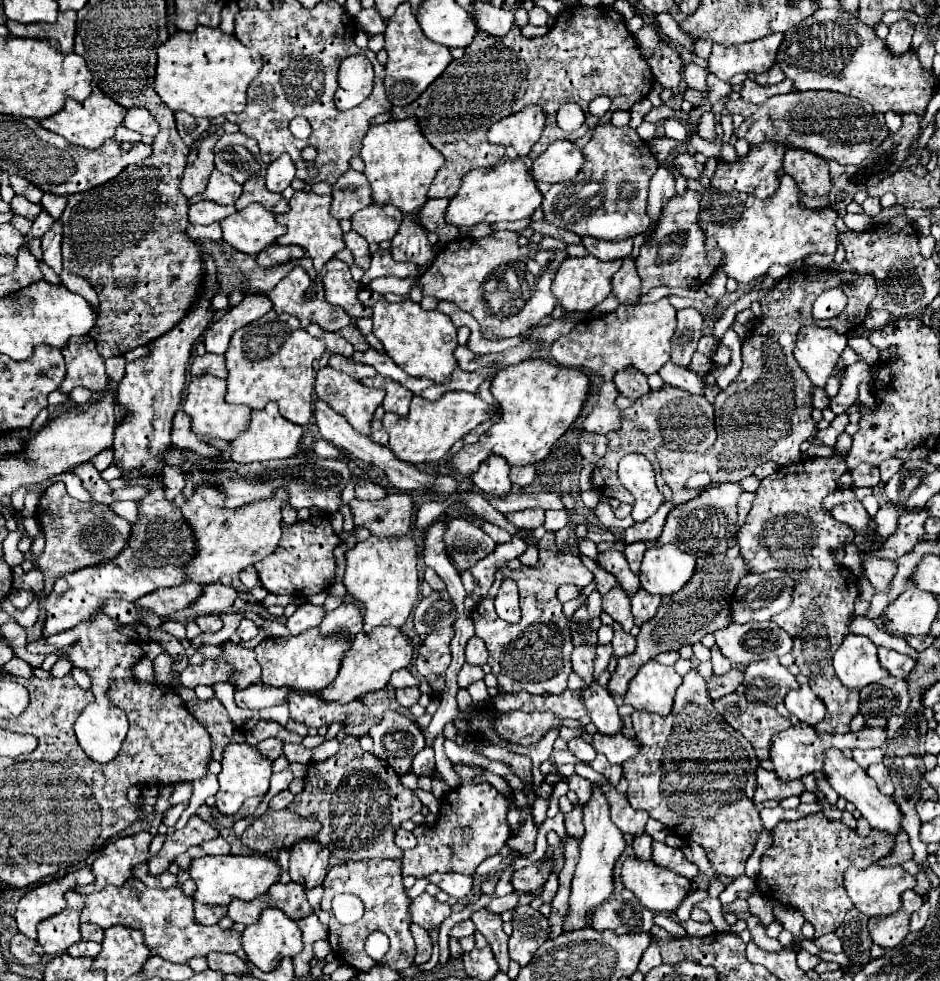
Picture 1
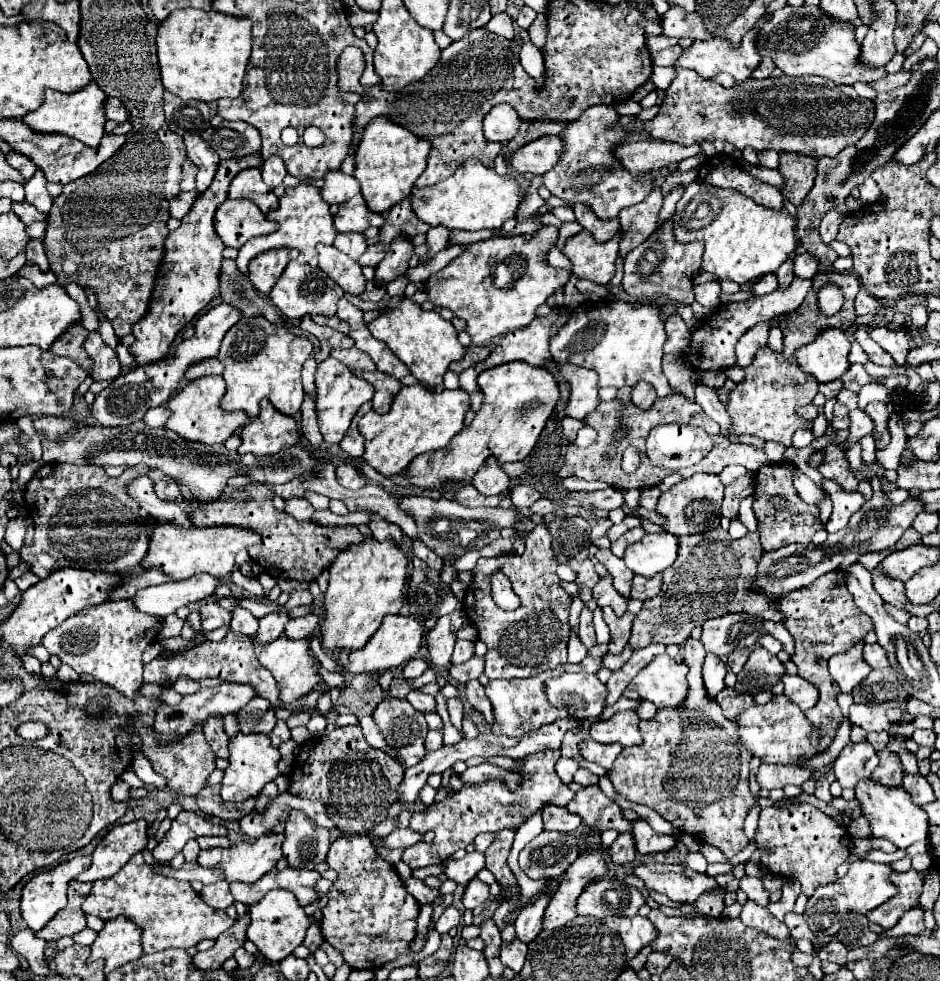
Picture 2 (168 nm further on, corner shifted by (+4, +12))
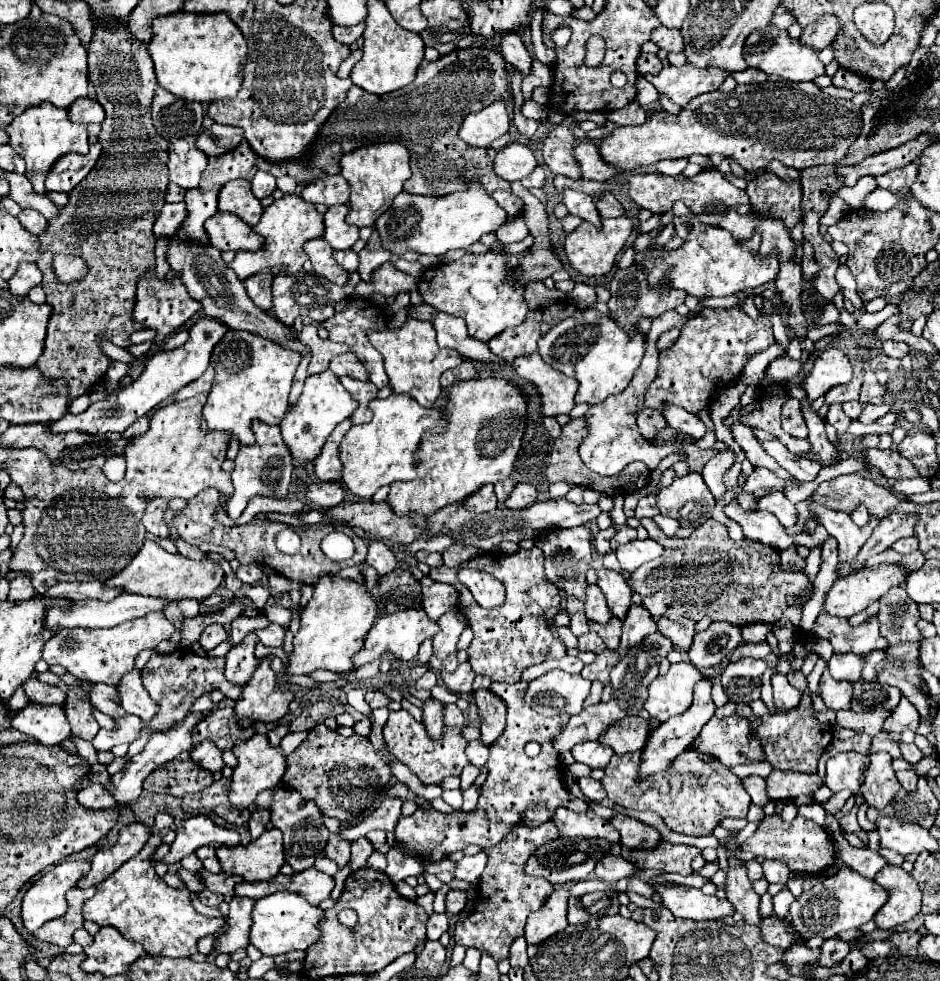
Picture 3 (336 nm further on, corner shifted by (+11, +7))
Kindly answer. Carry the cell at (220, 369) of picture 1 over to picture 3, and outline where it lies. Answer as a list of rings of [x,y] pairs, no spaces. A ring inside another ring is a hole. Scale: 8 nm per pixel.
[[[209,367],[199,379],[195,379],[195,381],[191,381],[189,385],[185,385],[183,389],[179,389],[179,391],[175,393],[175,401],[183,401],[183,399],[189,399],[189,397],[193,397],[193,395],[199,395],[199,393],[211,391],[213,375],[215,375],[215,369]]]

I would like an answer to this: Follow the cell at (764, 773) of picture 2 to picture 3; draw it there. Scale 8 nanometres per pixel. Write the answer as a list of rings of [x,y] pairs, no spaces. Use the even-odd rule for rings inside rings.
[[[771,773],[767,779],[767,797],[771,799],[787,799],[787,797],[795,797],[795,795],[811,795],[813,791],[817,791],[823,781],[821,777],[809,775],[809,773]]]

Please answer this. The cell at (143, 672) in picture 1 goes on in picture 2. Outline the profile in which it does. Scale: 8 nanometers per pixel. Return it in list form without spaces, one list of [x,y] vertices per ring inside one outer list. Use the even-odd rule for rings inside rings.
[[[228,632],[222,642],[200,642],[196,646],[192,646],[190,650],[174,654],[174,658],[172,656],[170,658],[160,658],[158,656],[152,662],[144,664],[144,682],[162,684],[168,678],[168,682],[172,684],[182,674],[186,674],[188,678],[194,678],[194,680],[200,680],[200,678],[220,678],[220,680],[226,680],[226,682],[252,684],[256,688],[258,696],[270,700],[276,708],[280,706],[280,708],[286,708],[286,710],[292,710],[292,712],[314,712],[318,700],[324,696],[324,690],[312,690],[306,696],[294,700],[294,704],[282,704],[280,688],[278,688],[274,676],[266,668],[262,668],[262,664],[258,662],[250,638],[244,636],[244,634],[234,634],[234,632]]]

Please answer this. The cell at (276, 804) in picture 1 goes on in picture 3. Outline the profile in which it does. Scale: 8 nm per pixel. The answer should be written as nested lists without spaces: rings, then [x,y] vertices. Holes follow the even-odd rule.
[[[257,809],[253,811],[251,819],[249,819],[249,833],[253,839],[257,839],[269,825],[269,811],[267,809]]]

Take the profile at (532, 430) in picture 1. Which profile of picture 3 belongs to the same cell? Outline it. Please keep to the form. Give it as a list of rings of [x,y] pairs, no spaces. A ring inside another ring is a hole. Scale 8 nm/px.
[[[489,377],[489,379],[473,379],[473,381],[459,381],[449,387],[447,403],[443,407],[449,425],[443,433],[427,433],[415,451],[415,471],[417,477],[409,483],[393,483],[387,495],[387,503],[397,515],[419,513],[419,515],[433,515],[435,511],[463,503],[471,493],[475,493],[485,483],[497,483],[511,475],[513,463],[517,459],[517,451],[521,447],[521,437],[525,431],[527,421],[527,399],[519,387],[509,383],[507,379]]]

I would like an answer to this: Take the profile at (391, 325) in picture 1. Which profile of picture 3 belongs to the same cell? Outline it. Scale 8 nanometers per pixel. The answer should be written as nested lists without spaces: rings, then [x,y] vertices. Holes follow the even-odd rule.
[[[407,321],[401,329],[391,331],[369,331],[367,339],[383,355],[385,371],[389,375],[389,387],[393,393],[409,395],[423,407],[435,407],[435,401],[441,395],[439,377],[443,371],[461,365],[463,357],[453,349],[441,349],[435,341],[435,329],[427,321]]]

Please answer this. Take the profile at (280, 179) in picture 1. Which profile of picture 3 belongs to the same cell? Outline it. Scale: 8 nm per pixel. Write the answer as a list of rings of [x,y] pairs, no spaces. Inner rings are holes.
[[[263,171],[255,173],[255,177],[253,177],[253,181],[251,181],[251,191],[253,191],[253,195],[255,195],[257,199],[269,197],[275,189],[277,189],[277,185],[275,185],[275,177],[273,177],[273,175],[263,173]]]

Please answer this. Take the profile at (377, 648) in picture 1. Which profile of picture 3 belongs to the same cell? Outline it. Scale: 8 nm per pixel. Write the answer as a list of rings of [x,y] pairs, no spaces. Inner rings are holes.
[[[405,609],[405,611],[399,611],[399,613],[383,615],[371,627],[367,641],[365,641],[365,647],[353,657],[353,663],[355,663],[355,667],[361,667],[361,665],[367,665],[373,659],[381,657],[383,653],[395,653],[401,661],[413,661],[417,657],[421,643],[425,639],[435,637],[437,631],[439,631],[439,625],[427,617],[425,609]]]

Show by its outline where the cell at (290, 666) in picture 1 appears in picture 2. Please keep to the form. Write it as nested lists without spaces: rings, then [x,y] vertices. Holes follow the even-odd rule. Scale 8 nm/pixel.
[[[286,634],[278,636],[274,642],[270,644],[258,644],[258,640],[252,638],[252,644],[254,644],[254,650],[256,650],[256,658],[260,660],[260,664],[272,672],[272,676],[278,680],[278,686],[280,686],[280,700],[282,702],[294,702],[296,698],[308,694],[310,690],[314,690],[322,676],[320,676],[320,662],[316,660],[316,656],[310,652],[310,638],[304,638],[304,640],[290,640]]]

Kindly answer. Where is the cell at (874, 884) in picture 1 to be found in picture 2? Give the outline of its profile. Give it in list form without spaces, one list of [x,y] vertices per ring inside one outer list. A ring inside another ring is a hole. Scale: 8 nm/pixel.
[[[854,860],[846,872],[846,876],[838,878],[836,882],[828,884],[824,890],[816,890],[808,900],[804,918],[810,924],[810,930],[816,936],[832,936],[838,932],[838,920],[846,912],[860,912],[866,914],[868,910],[878,908],[892,896],[896,896],[898,888],[890,880],[892,866],[890,864],[876,864],[870,860]]]

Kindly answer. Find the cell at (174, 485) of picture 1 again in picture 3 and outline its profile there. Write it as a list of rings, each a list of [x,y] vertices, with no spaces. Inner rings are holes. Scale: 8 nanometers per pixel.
[[[153,499],[147,509],[145,509],[145,515],[143,515],[143,525],[147,529],[147,533],[151,535],[157,535],[157,537],[169,537],[169,529],[167,529],[167,523],[163,519],[163,511],[167,509],[167,501],[163,499]]]

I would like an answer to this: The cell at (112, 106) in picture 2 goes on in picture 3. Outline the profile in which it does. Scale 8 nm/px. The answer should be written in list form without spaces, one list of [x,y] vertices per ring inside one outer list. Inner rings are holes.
[[[83,97],[79,101],[73,101],[73,105],[69,107],[69,115],[71,115],[71,121],[83,123],[83,125],[103,123],[103,119],[105,119],[103,107],[97,101],[87,99],[87,97]]]

